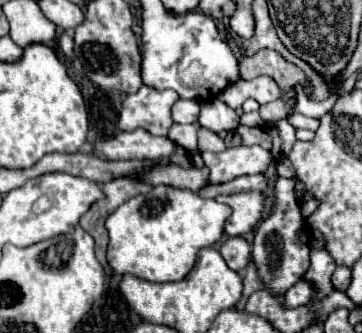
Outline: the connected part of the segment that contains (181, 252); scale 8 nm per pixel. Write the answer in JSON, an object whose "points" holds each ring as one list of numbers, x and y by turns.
{"points":[[165,184,155,186,151,192,127,200,105,220,109,232,107,262,119,276,133,274,149,282,181,280,193,268,197,252,221,240,229,216,229,206,217,200]]}

